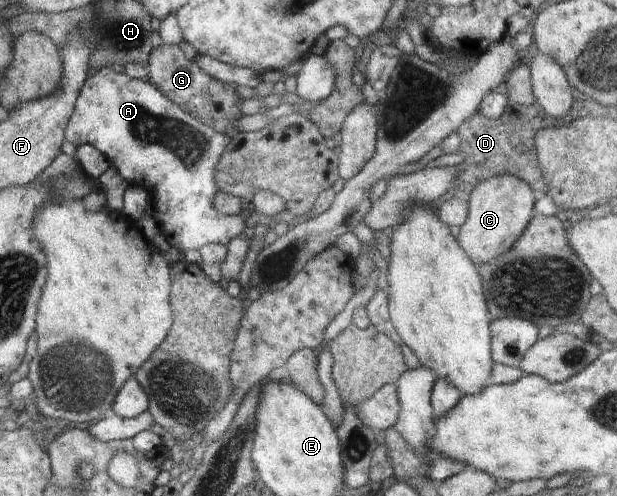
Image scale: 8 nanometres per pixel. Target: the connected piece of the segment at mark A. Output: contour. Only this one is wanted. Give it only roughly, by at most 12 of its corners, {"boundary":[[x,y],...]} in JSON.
{"boundary":[[109,67],[64,140],[149,195],[182,253],[249,233],[215,210],[231,136]]}

